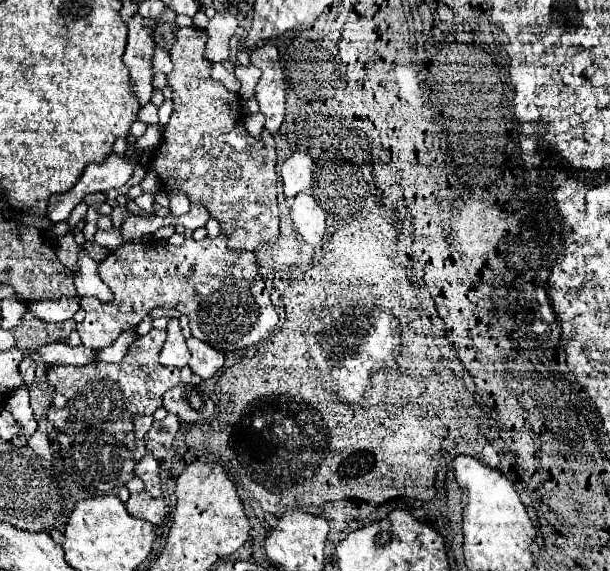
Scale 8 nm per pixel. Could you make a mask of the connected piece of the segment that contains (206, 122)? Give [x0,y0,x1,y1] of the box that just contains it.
[150,26,280,250]

